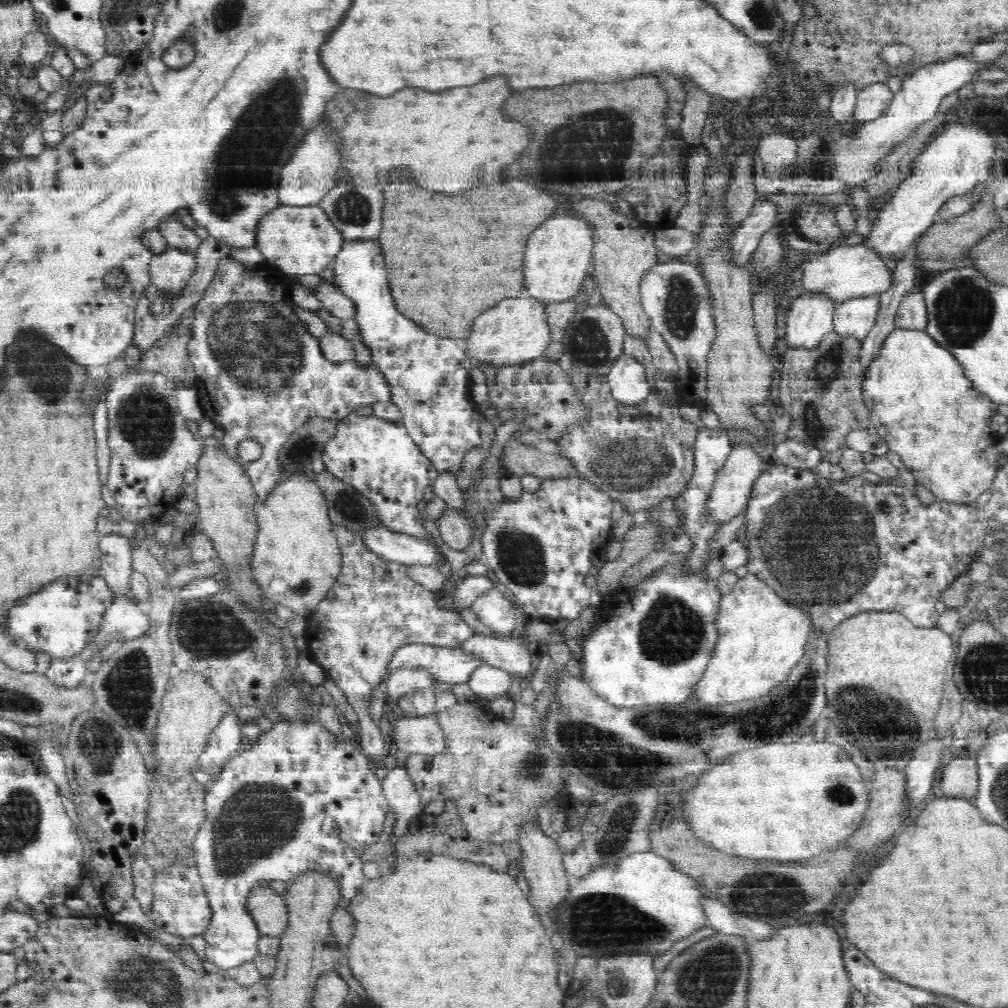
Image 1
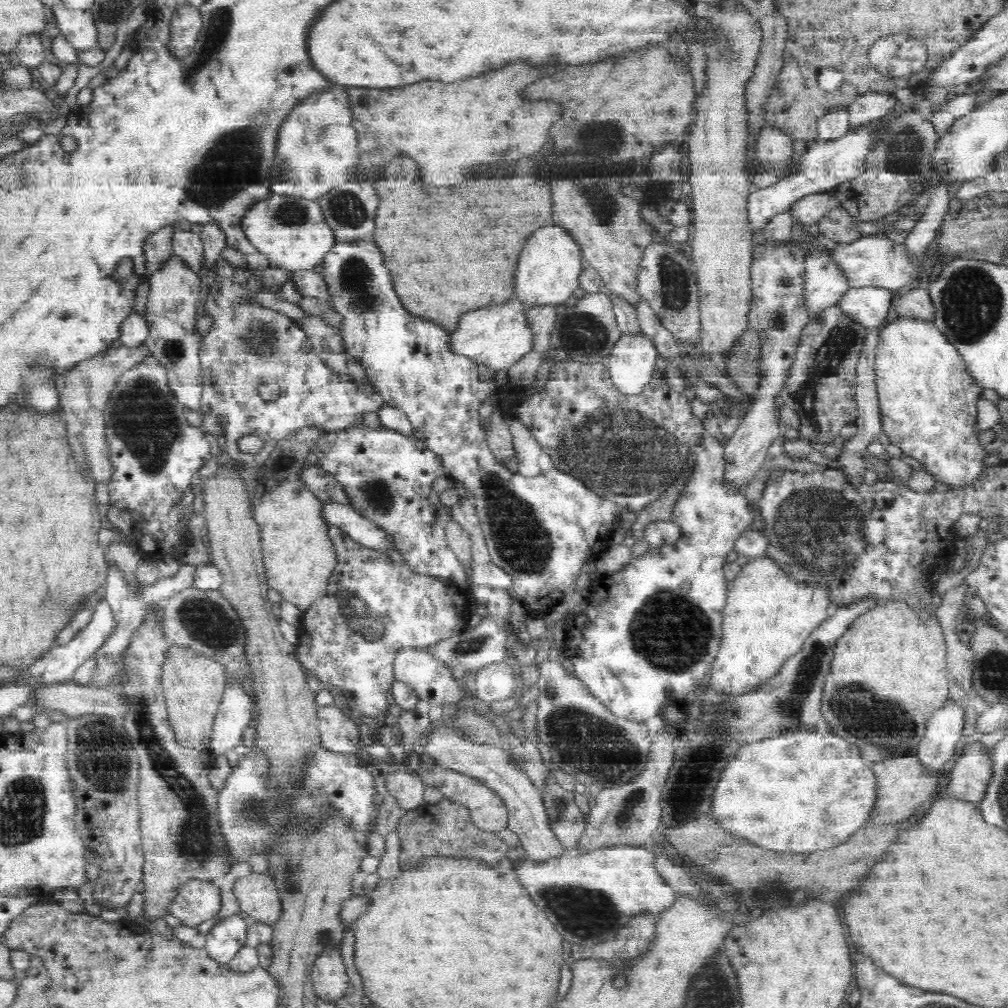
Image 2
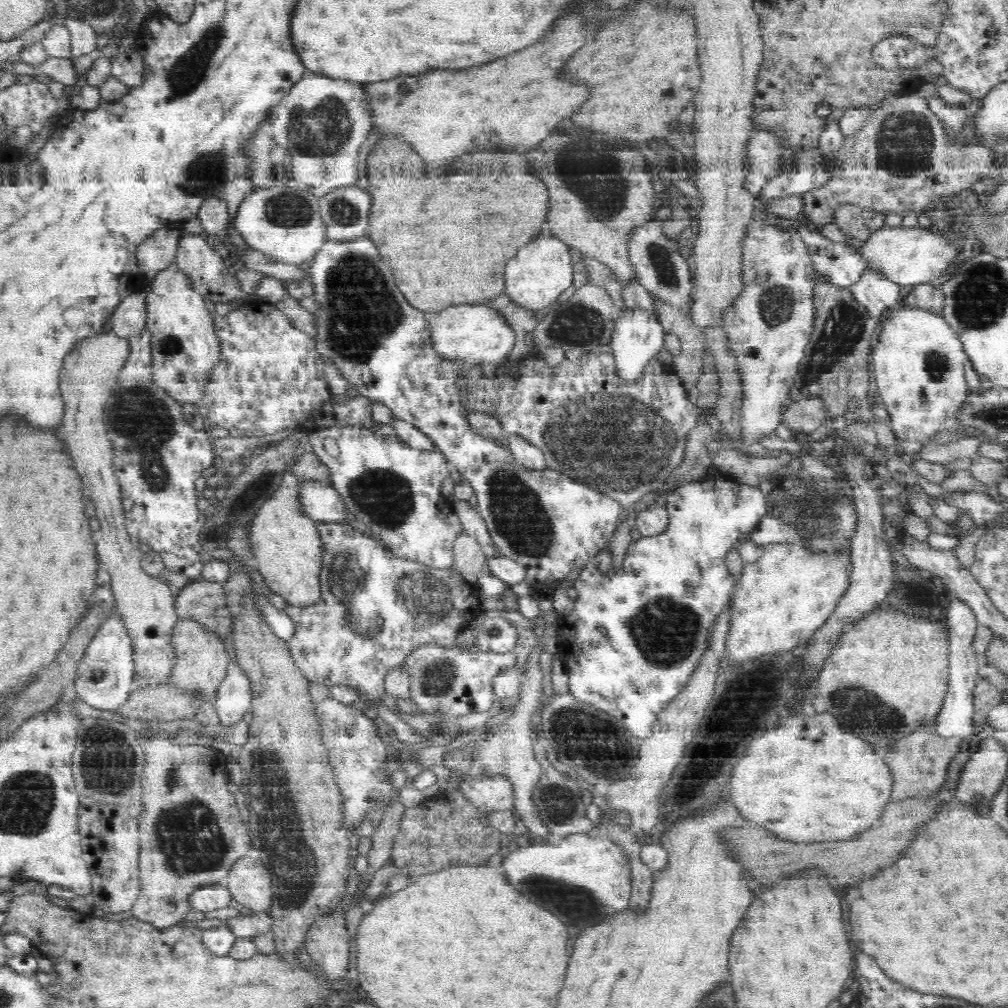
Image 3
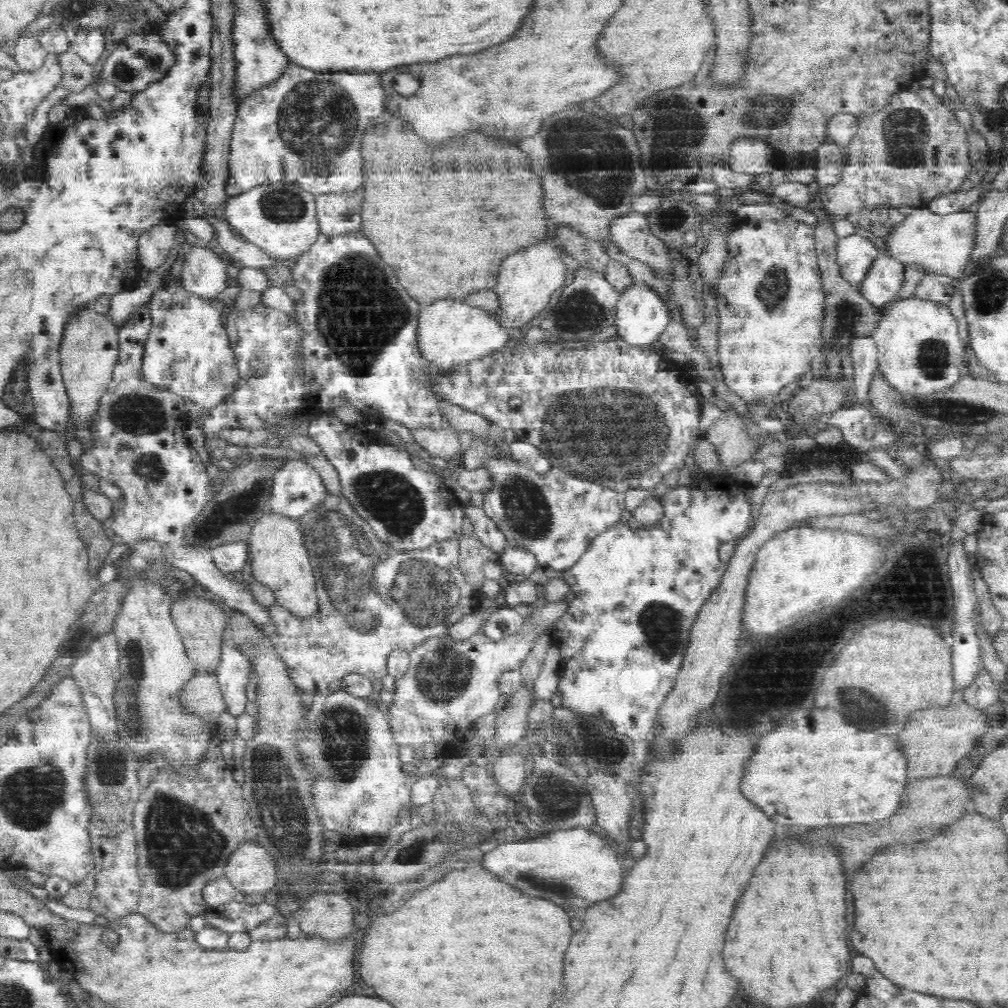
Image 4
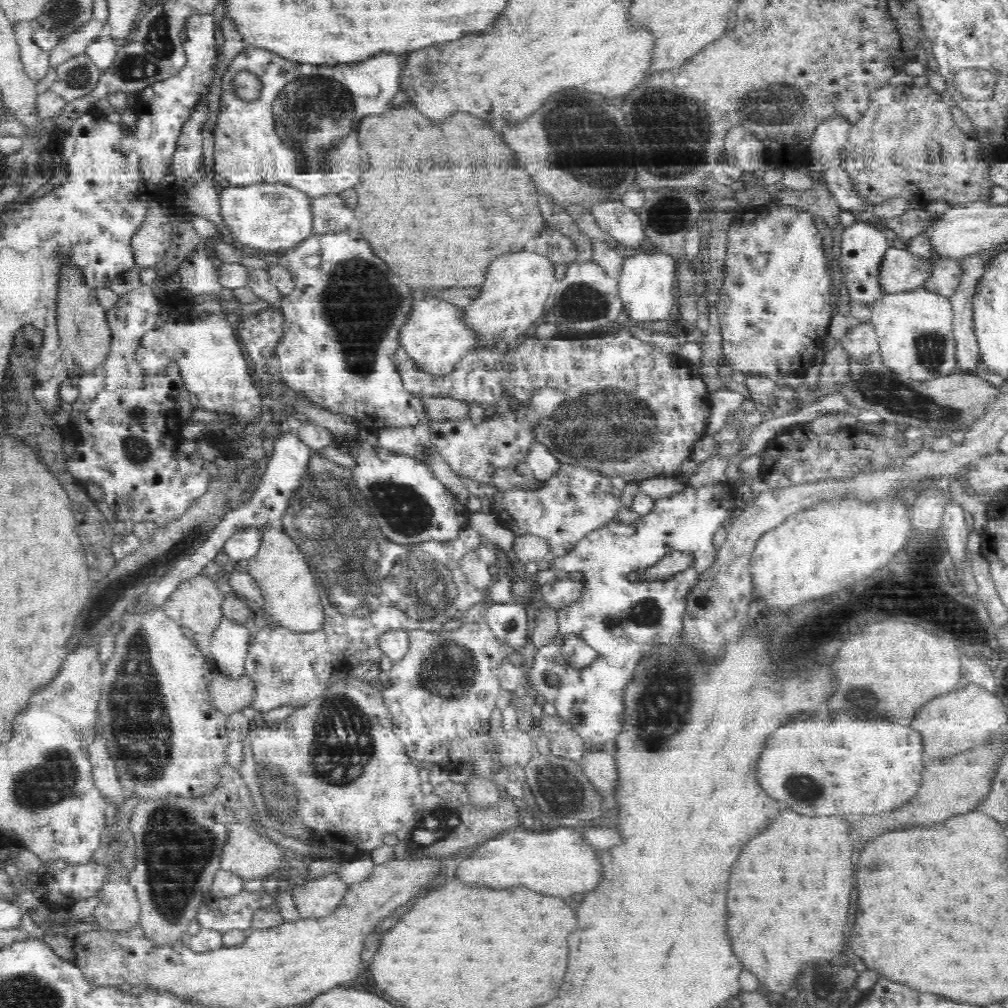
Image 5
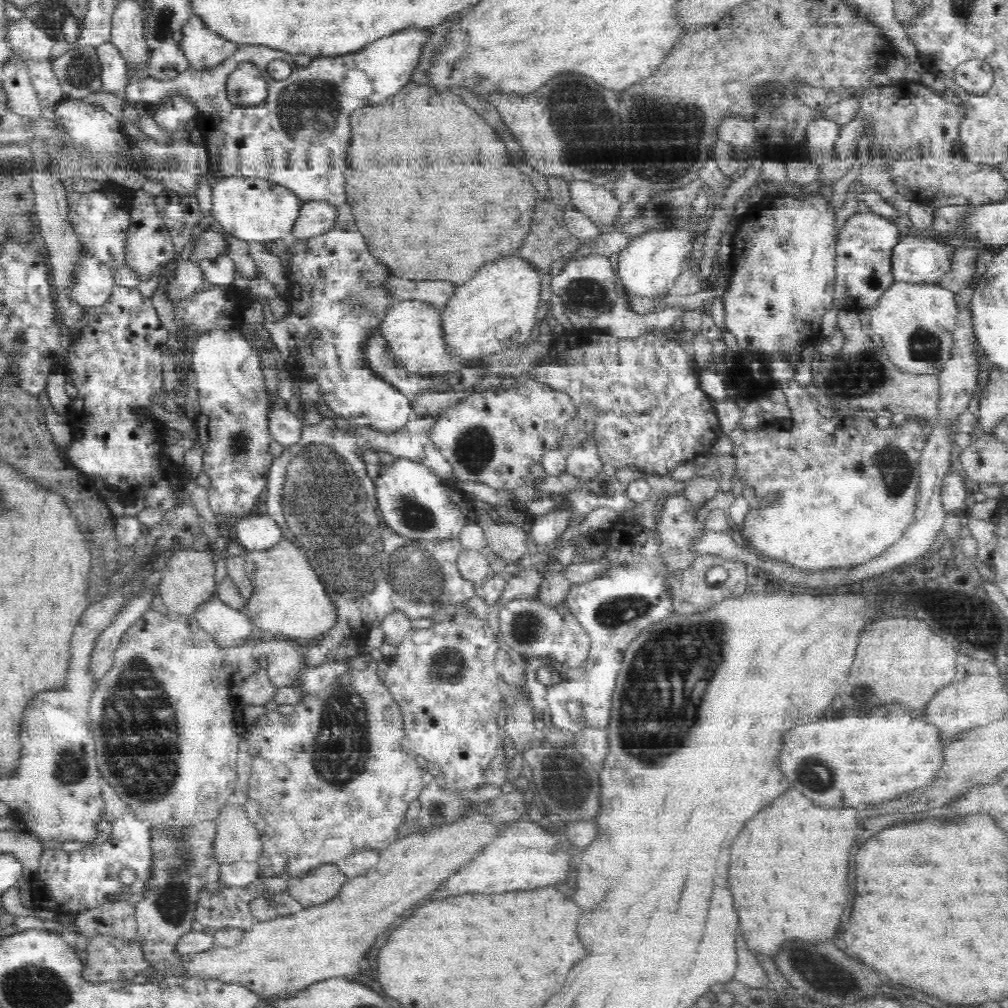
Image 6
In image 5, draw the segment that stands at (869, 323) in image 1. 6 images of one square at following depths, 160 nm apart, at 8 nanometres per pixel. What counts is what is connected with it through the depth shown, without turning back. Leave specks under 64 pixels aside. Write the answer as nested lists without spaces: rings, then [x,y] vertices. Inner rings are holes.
[[[890,247],[881,266],[881,285],[885,293],[914,290],[933,275],[934,258],[914,254],[908,249]]]

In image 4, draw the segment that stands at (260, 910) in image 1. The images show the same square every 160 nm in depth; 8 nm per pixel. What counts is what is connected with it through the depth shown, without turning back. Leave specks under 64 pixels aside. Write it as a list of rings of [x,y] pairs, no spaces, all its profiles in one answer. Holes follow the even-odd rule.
[[[244,840],[226,860],[224,875],[245,894],[265,894],[279,880],[279,860],[257,841]]]

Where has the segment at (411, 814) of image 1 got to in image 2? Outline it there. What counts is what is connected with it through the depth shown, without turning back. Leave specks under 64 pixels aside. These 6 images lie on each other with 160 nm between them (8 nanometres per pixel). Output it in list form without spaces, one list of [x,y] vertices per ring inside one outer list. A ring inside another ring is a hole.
[[[407,770],[386,779],[387,790],[398,799],[400,806],[406,811],[424,803],[425,785],[423,778],[412,775]]]

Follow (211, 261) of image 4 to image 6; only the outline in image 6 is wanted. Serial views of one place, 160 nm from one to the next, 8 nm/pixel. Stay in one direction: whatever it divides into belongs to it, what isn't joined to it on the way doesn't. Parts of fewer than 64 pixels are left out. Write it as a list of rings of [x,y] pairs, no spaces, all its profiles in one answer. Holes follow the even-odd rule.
[[[182,261],[177,263],[174,276],[167,282],[166,298],[170,302],[182,302],[193,296],[194,292],[203,288],[204,277],[200,268],[193,262]]]

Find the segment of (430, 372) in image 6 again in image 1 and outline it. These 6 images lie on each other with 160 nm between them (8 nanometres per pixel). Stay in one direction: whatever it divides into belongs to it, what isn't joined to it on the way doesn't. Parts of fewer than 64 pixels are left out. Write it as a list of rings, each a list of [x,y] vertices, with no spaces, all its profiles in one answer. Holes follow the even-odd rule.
[[[506,298],[496,306],[488,308],[484,314],[474,318],[468,336],[462,340],[465,353],[469,357],[484,362],[484,367],[501,368],[530,361],[544,354],[550,342],[550,329],[544,319],[545,305],[532,298]]]

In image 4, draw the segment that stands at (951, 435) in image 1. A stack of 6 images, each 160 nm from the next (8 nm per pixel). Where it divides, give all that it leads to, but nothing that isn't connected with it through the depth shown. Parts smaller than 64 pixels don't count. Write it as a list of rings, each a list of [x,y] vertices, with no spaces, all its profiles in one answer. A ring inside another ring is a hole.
[[[911,295],[899,300],[894,300],[892,304],[884,305],[881,310],[881,318],[870,332],[870,336],[875,340],[878,349],[879,370],[900,392],[910,394],[924,394],[924,392],[938,392],[948,386],[952,386],[960,375],[966,371],[964,362],[964,342],[960,339],[960,330],[954,314],[947,305],[922,299]]]

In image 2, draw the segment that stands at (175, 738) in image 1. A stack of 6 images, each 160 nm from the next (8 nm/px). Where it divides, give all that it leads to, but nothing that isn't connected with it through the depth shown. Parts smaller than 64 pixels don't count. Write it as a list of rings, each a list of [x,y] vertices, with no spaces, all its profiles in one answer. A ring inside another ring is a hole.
[[[169,642],[161,670],[165,704],[177,741],[195,750],[204,750],[211,742],[218,704],[228,682],[226,665],[180,642]]]

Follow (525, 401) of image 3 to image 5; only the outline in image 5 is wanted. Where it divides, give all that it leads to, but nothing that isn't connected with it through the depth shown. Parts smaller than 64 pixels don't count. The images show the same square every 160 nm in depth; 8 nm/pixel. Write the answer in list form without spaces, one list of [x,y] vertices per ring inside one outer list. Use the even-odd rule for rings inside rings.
[[[626,331],[592,333],[585,339],[575,336],[566,338],[538,338],[532,334],[510,348],[508,353],[499,353],[495,348],[475,348],[455,367],[450,374],[433,375],[416,369],[406,351],[396,346],[390,352],[392,365],[400,375],[402,386],[413,397],[451,396],[466,401],[476,401],[484,408],[495,404],[502,396],[502,385],[507,387],[512,401],[524,402],[532,390],[554,387],[567,394],[564,406],[553,420],[540,423],[537,439],[564,464],[578,464],[596,470],[604,476],[620,476],[624,480],[644,480],[652,477],[675,476],[684,460],[694,452],[696,441],[707,436],[709,416],[708,389],[698,370],[687,364],[679,353],[663,352],[654,344],[643,342]]]

